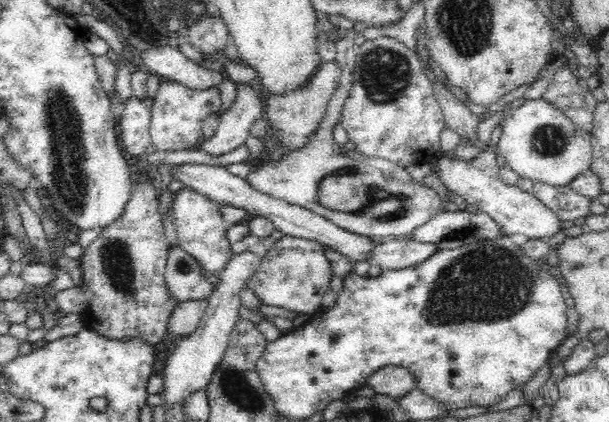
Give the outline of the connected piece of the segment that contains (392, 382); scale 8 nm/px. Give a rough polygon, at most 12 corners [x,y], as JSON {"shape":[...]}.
{"shape":[[384,366],[365,384],[375,394],[402,397],[415,388],[411,371]]}

